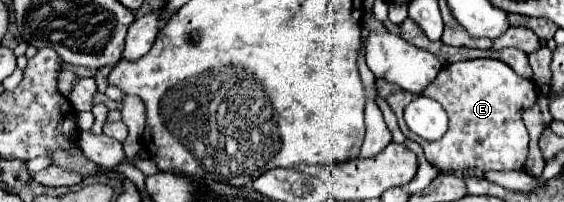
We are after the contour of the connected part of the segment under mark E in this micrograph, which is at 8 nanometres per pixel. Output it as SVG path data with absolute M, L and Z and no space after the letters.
M472 59L450 63L440 69L438 77L422 91L422 95L440 101L448 113L450 127L446 135L438 141L426 141L408 131L402 119L404 107L416 97L408 91L392 93L386 101L398 117L400 131L422 145L430 165L440 167L442 173L456 173L468 167L478 167L480 171L510 171L522 169L528 159L528 131L522 121L524 109L530 109L538 101L538 89L530 79L516 75L506 63L498 59Z

